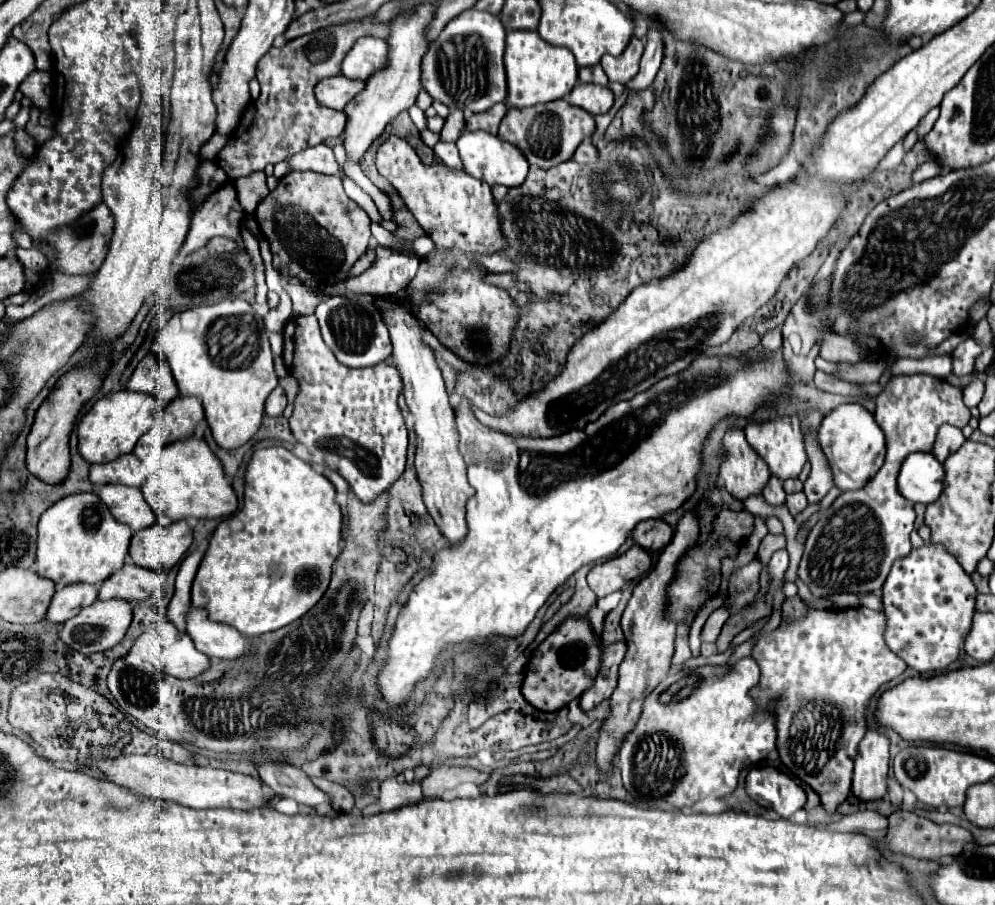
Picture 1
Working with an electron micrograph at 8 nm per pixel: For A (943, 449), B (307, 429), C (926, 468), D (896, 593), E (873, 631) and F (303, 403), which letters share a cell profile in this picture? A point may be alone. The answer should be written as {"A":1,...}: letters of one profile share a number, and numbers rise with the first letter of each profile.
{"A":1,"B":2,"C":3,"D":4,"E":5,"F":2}

